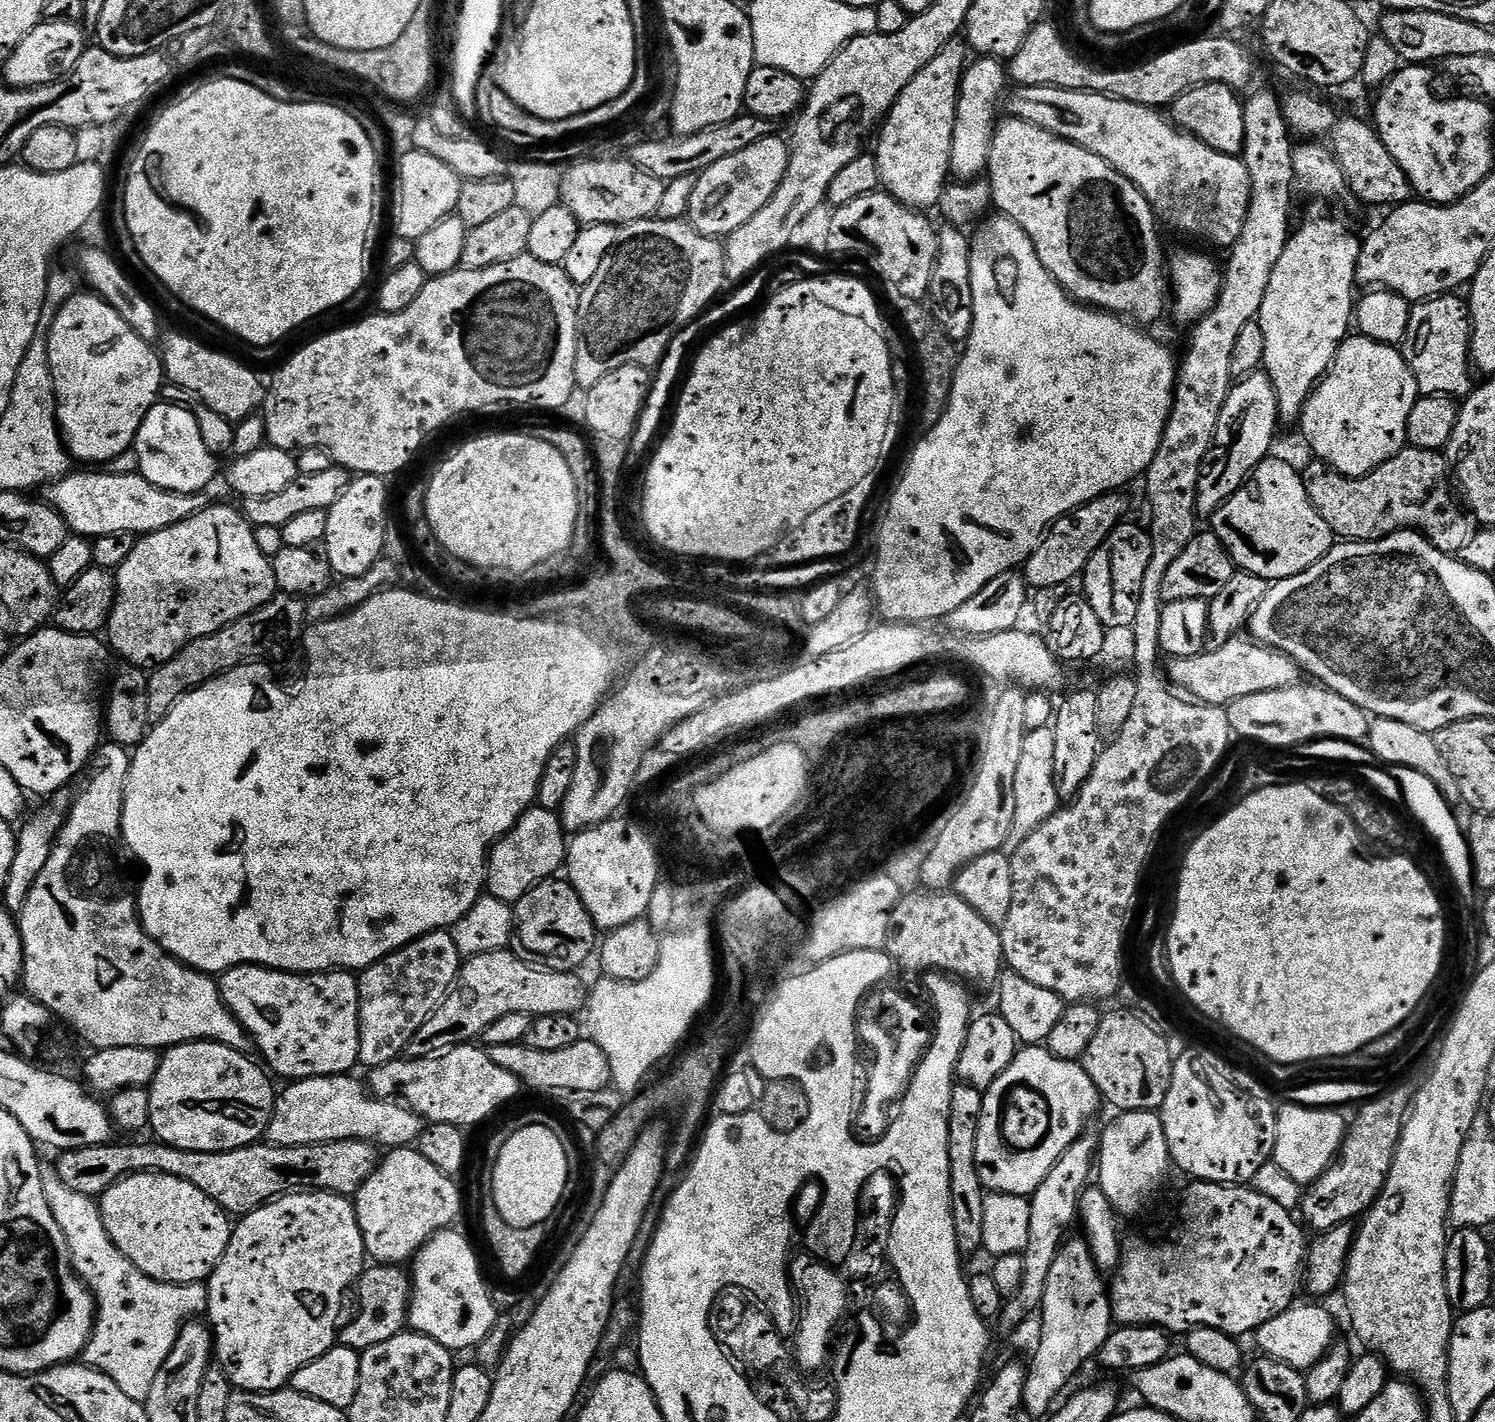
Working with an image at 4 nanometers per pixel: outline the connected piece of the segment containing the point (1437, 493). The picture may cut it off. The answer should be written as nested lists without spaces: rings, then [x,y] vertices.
[[[1406,446],[1398,454],[1394,454],[1394,458],[1382,462],[1382,466],[1378,466],[1365,476],[1343,476],[1341,472],[1334,470],[1328,464],[1311,463],[1302,468],[1306,494],[1314,510],[1318,510],[1322,522],[1326,522],[1326,526],[1330,526],[1332,533],[1345,541],[1381,540],[1383,536],[1390,536],[1393,532],[1415,530],[1427,538],[1435,548],[1449,554],[1458,554],[1471,541],[1474,533],[1473,521],[1462,511],[1454,495],[1454,488],[1450,483],[1448,461],[1440,452]]]

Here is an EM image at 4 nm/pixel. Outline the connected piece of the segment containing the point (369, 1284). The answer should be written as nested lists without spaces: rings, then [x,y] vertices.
[[[376,1264],[369,1267],[358,1281],[360,1288],[360,1313],[339,1329],[339,1343],[361,1353],[394,1334],[405,1331],[408,1324],[408,1309],[412,1302],[412,1281],[403,1267],[394,1264]]]

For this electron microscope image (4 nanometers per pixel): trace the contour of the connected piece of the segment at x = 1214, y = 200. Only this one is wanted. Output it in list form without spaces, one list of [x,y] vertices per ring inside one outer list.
[[[1050,86],[1013,87],[1007,93],[1006,108],[1007,104],[1009,117],[1045,128],[1064,140],[1090,150],[1090,154],[1098,154],[1098,158],[1118,170],[1118,174],[1122,174],[1147,198],[1152,211],[1174,231],[1185,232],[1196,240],[1205,240],[1223,250],[1231,249],[1233,242],[1242,234],[1242,222],[1246,222],[1246,210],[1250,206],[1250,174],[1246,174],[1243,159],[1210,150],[1206,142],[1198,142],[1198,138],[1189,132],[1180,131],[1167,115],[1157,109],[1116,100],[1097,92],[1062,90]]]

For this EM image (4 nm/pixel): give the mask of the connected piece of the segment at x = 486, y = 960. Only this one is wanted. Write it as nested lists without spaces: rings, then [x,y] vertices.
[[[512,950],[467,957],[461,963],[460,973],[452,983],[448,997],[438,1006],[438,1010],[434,1010],[434,1014],[430,1014],[430,1018],[426,1018],[426,1022],[422,1022],[422,1030],[418,1030],[414,1038],[410,1038],[407,1055],[414,1060],[423,1060],[425,1056],[437,1055],[458,1044],[471,1044],[477,1038],[483,1037],[486,1026],[490,1026],[490,1022],[498,1022],[502,1014],[517,1012],[535,1018],[546,1014],[576,1014],[579,1013],[579,1008],[581,1011],[585,1007],[586,984],[584,988],[575,971],[553,970],[548,966],[535,968],[532,964],[535,963],[529,962],[523,955],[515,956]]]

